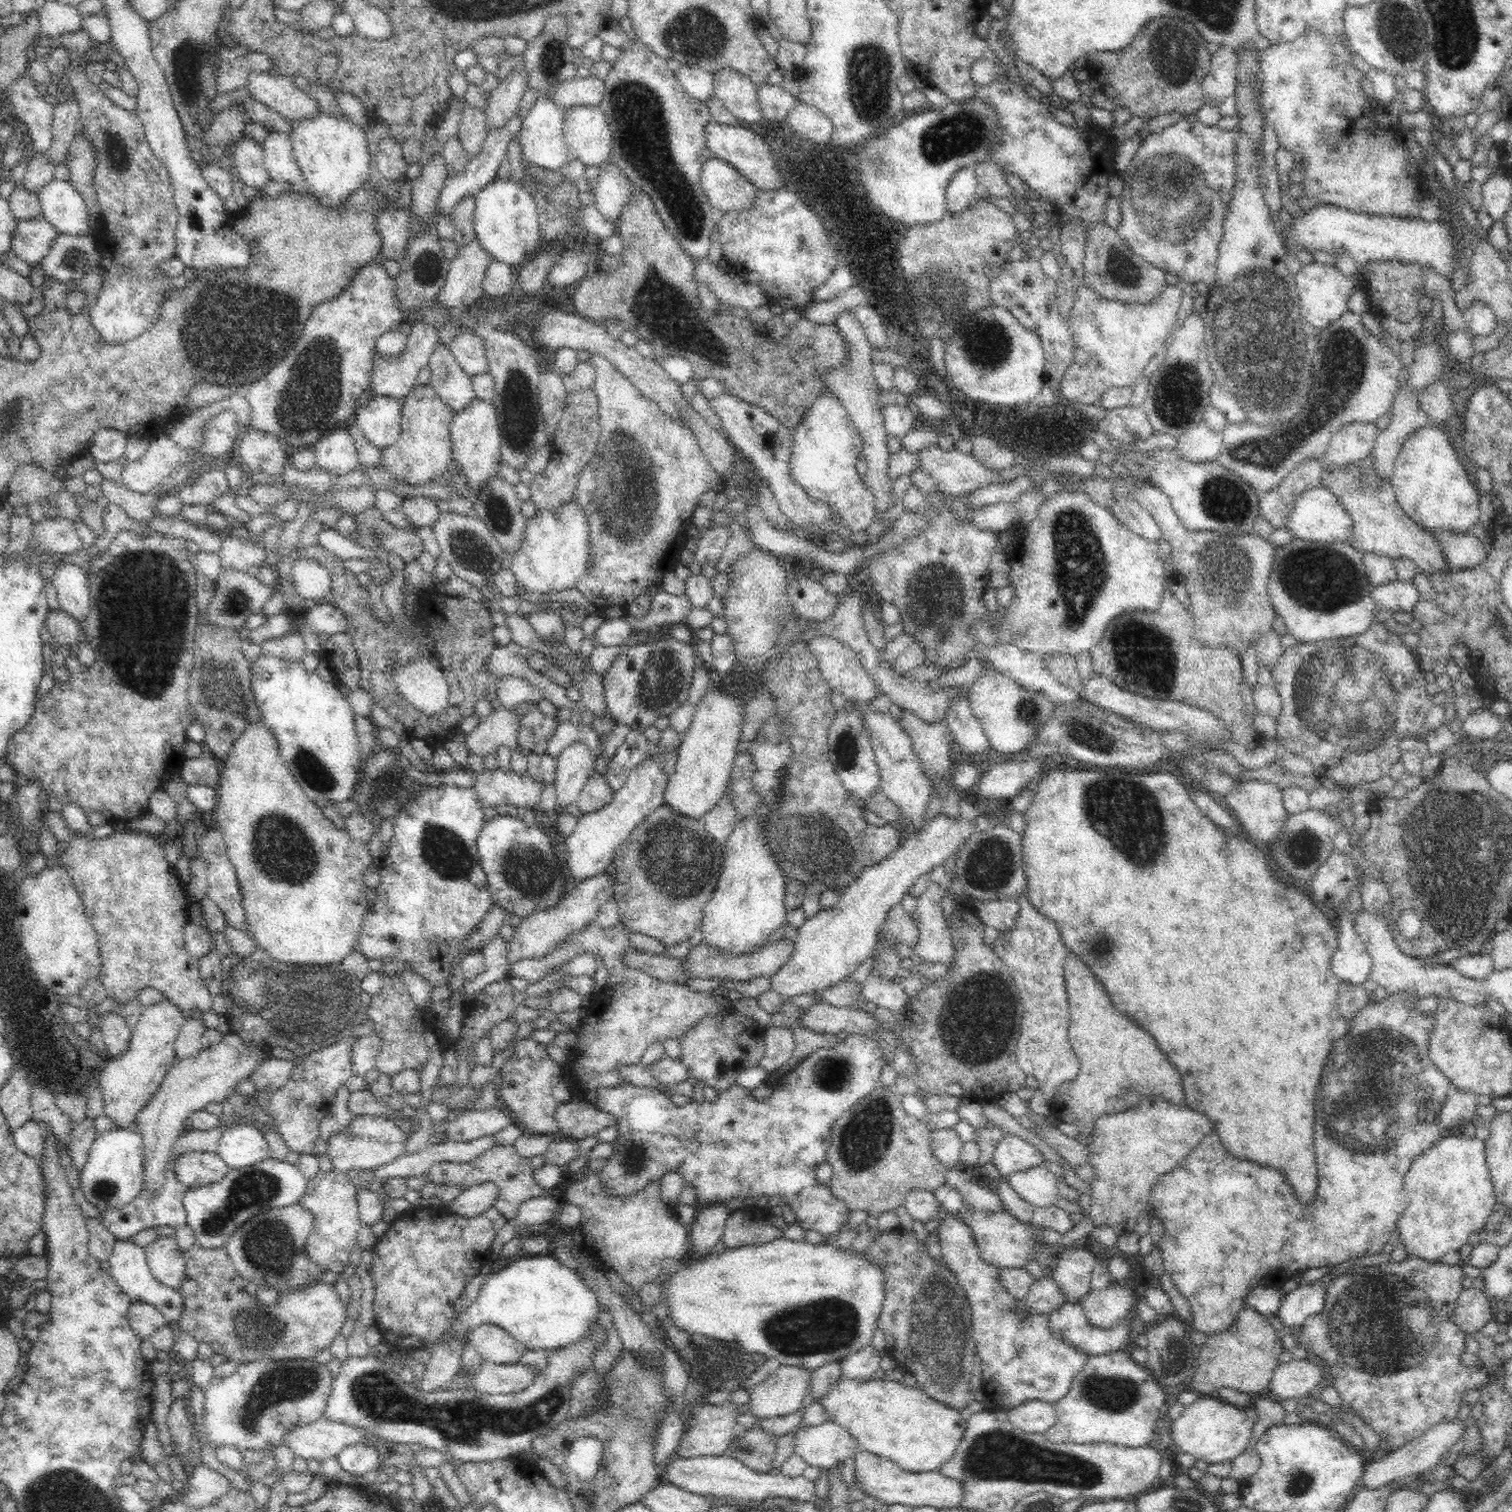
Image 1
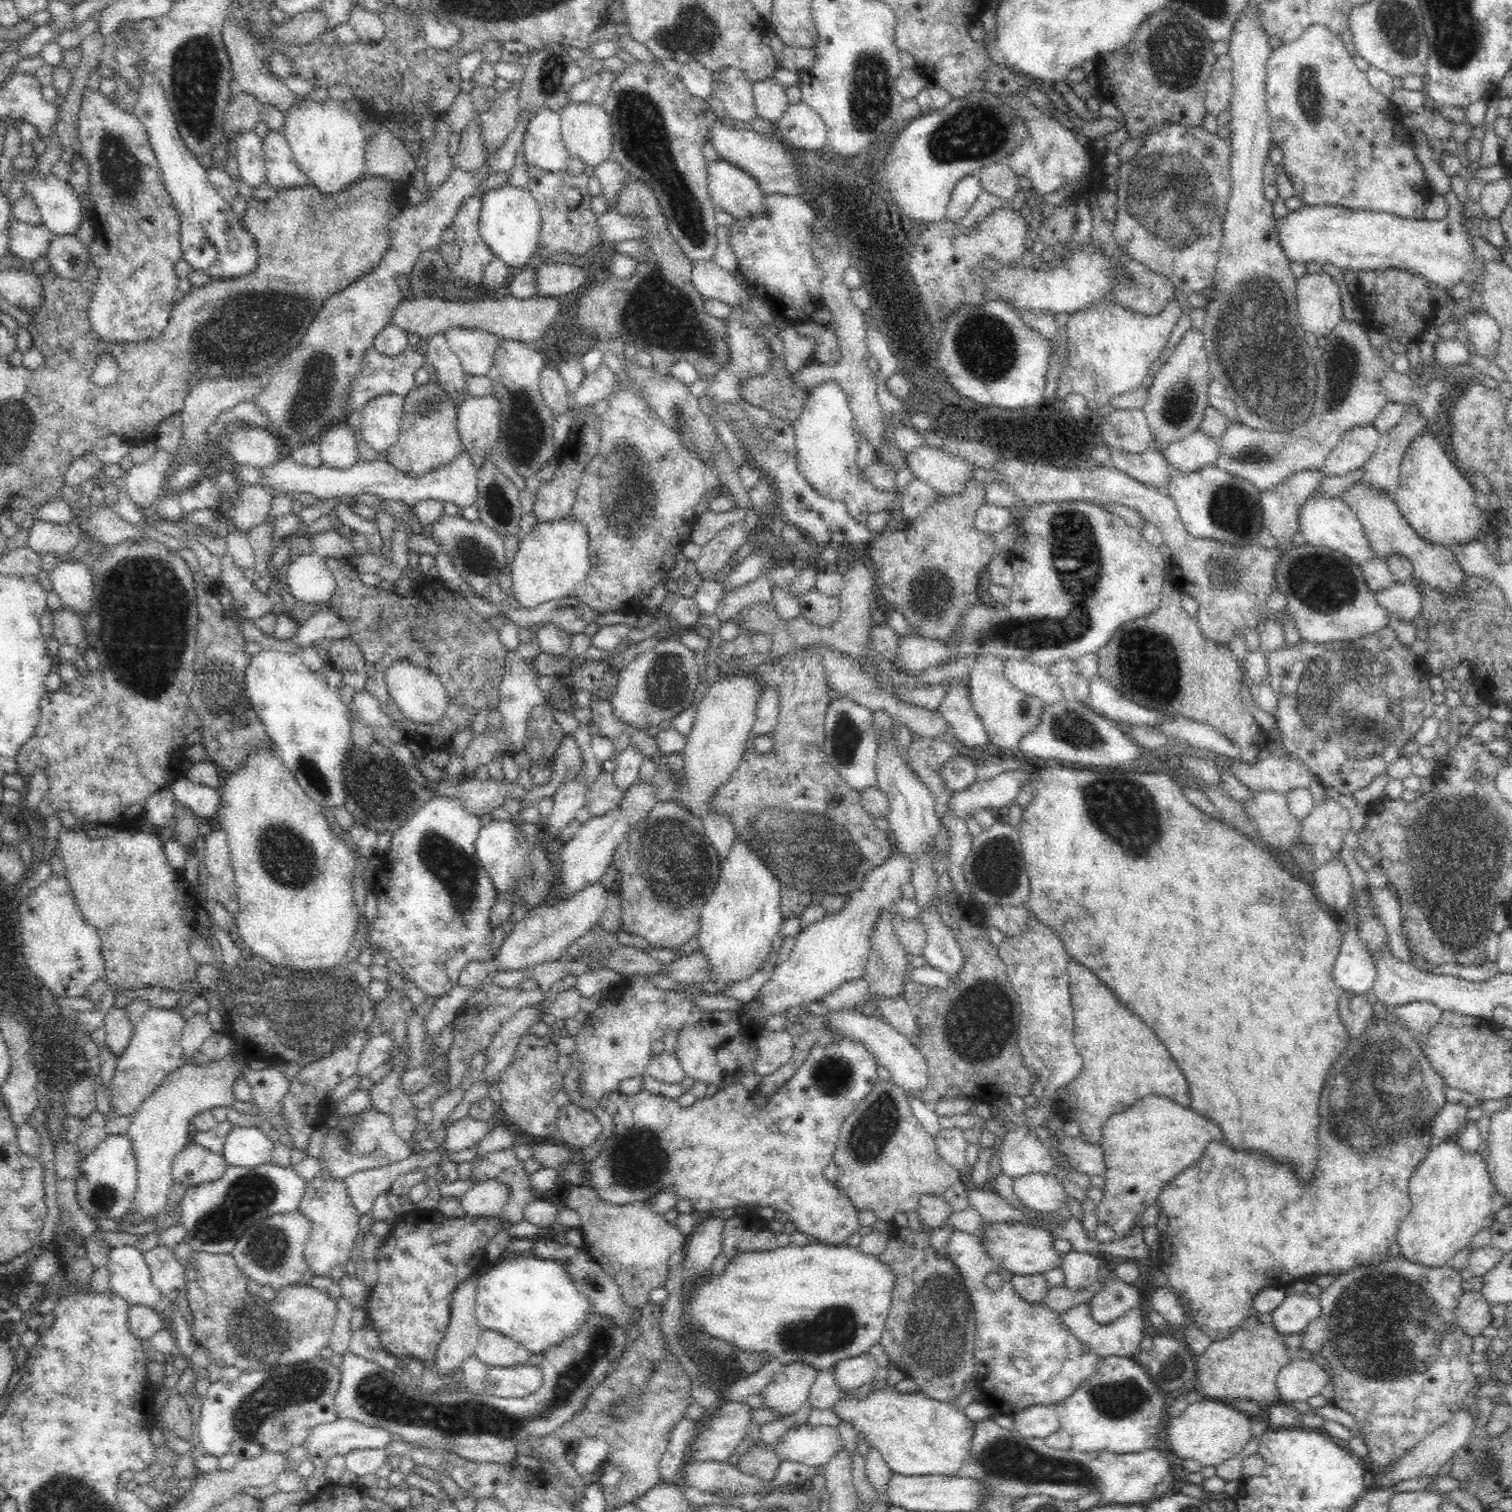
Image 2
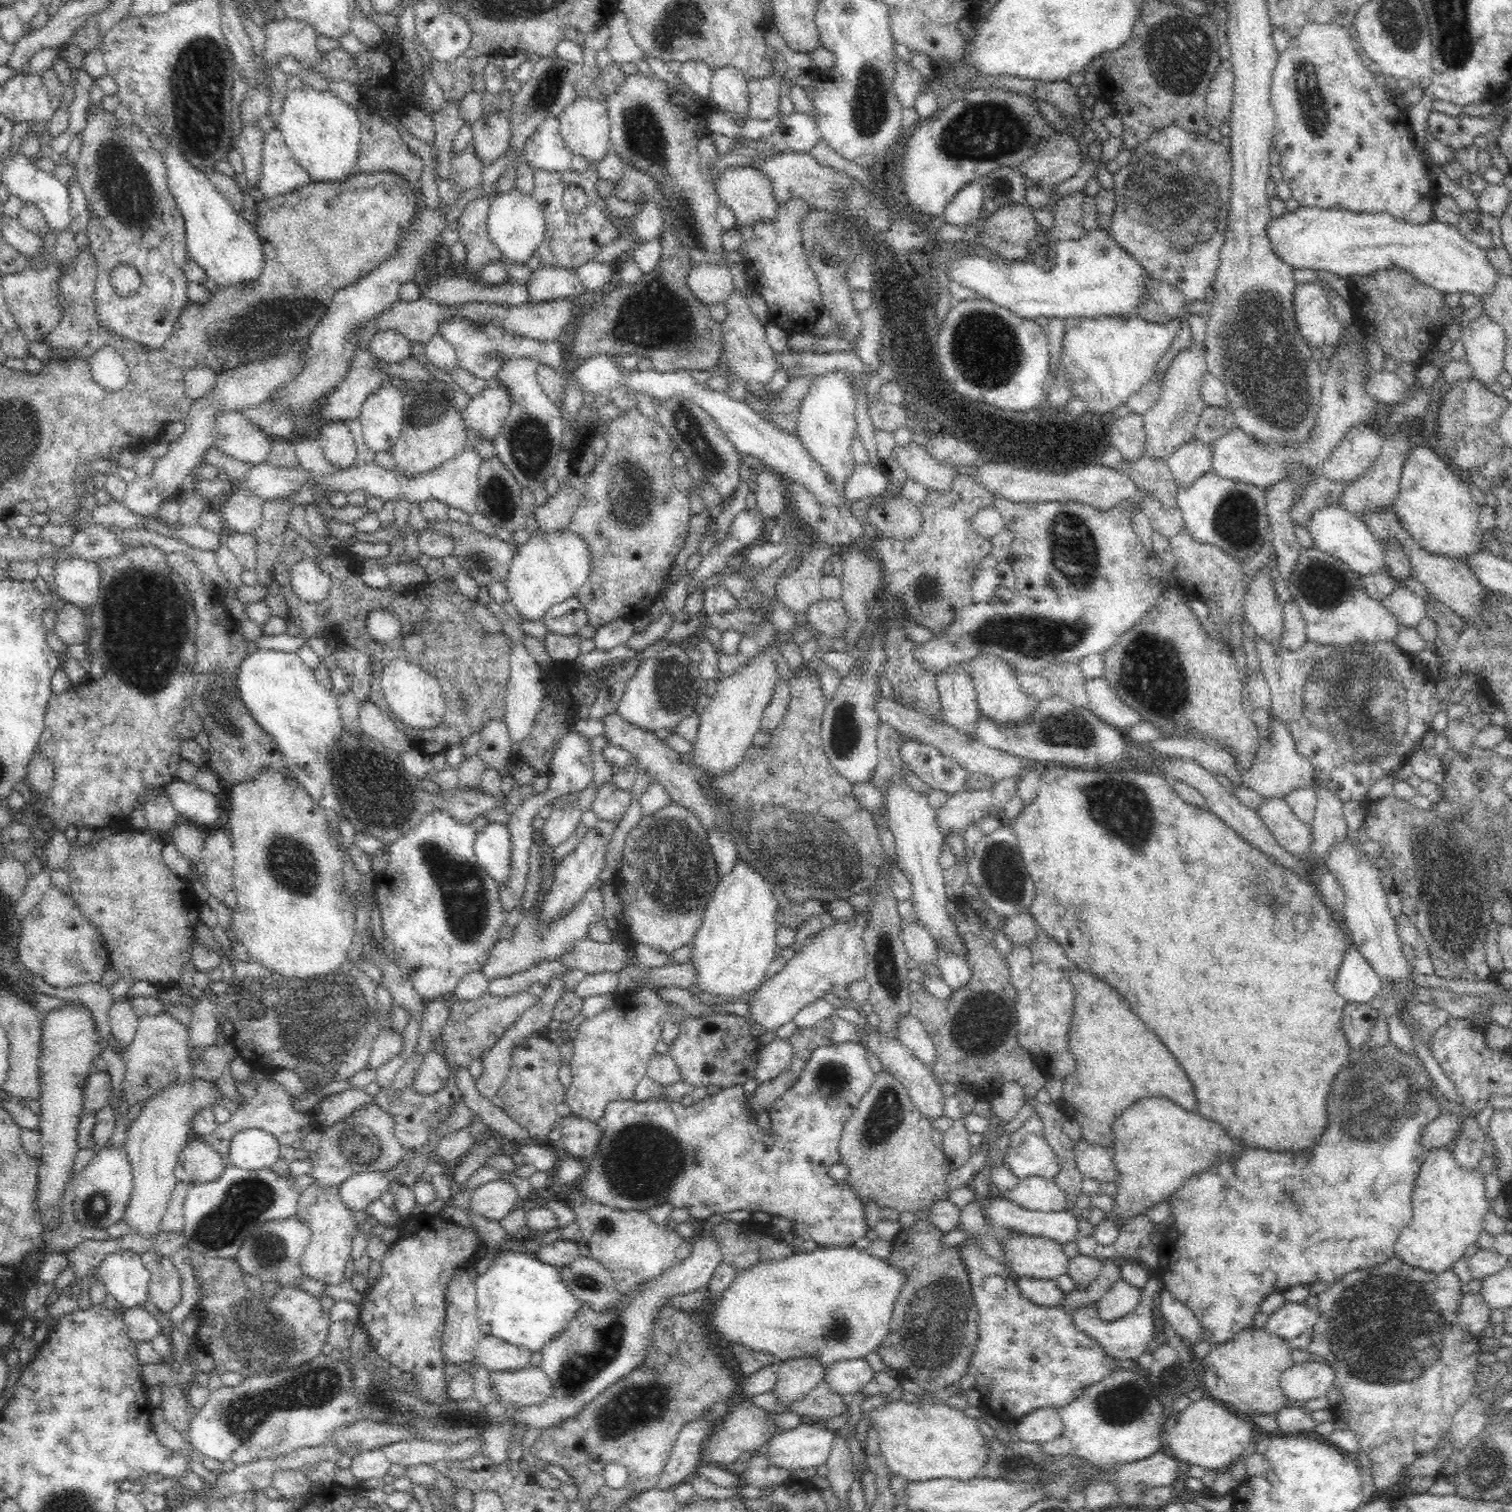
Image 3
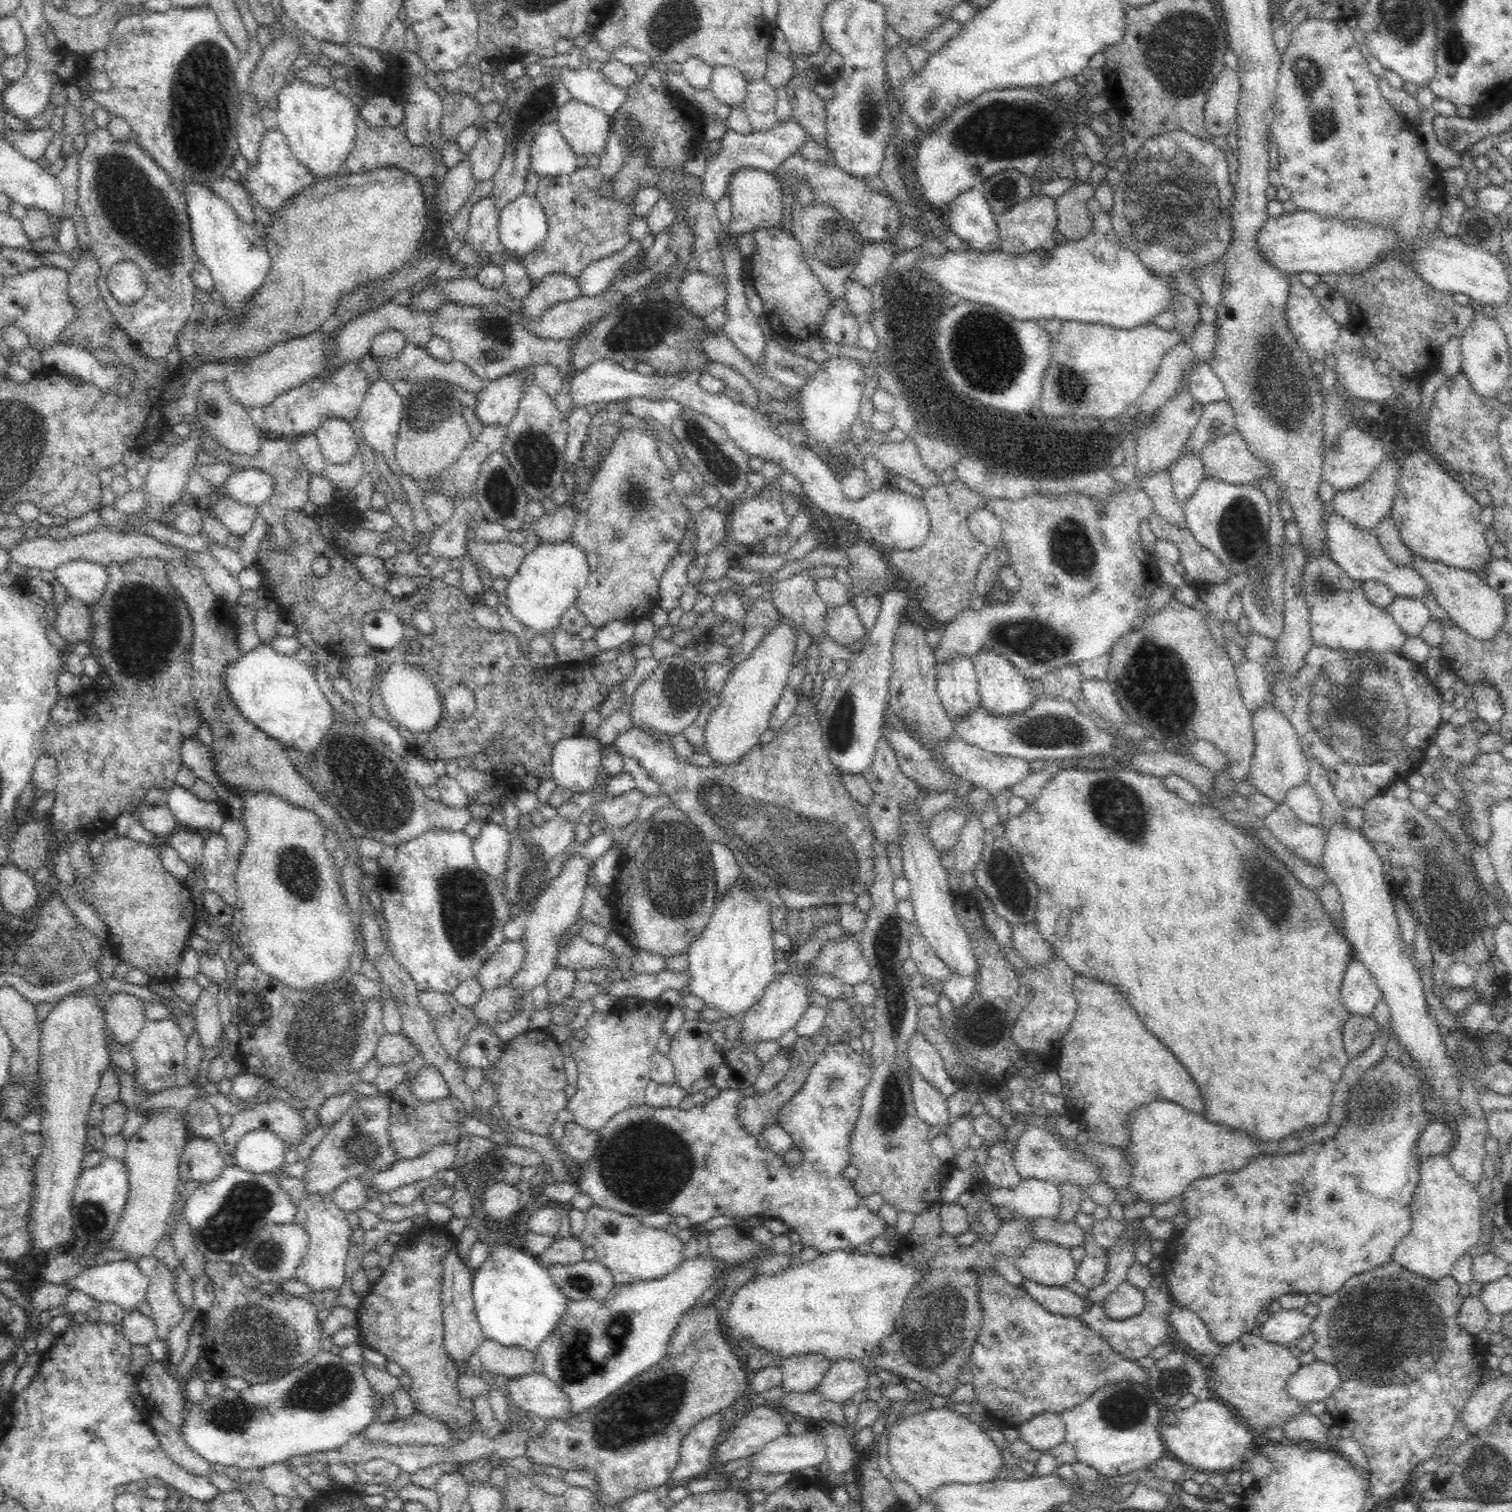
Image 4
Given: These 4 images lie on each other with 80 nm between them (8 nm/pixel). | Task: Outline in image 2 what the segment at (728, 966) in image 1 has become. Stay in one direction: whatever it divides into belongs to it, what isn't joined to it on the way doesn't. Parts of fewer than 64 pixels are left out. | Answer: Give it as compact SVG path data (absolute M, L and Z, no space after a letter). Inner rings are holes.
M694 951L690 956L679 957L668 965L662 965L660 975L672 978L680 984L694 985L708 982L710 971L702 951Z

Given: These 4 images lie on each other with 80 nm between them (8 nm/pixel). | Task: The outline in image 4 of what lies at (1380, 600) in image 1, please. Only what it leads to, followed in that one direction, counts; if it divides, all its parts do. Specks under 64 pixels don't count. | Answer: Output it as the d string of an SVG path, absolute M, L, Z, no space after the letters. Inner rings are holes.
M1395 598L1386 611L1408 638L1420 638L1424 628L1432 621L1425 604L1412 598Z

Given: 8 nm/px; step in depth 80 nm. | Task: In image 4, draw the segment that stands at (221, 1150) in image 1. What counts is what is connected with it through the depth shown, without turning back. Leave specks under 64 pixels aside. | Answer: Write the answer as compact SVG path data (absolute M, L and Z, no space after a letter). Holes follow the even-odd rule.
M254 1131L248 1132L244 1136L240 1137L240 1140L236 1143L235 1151L233 1152L234 1164L243 1168L245 1171L251 1173L260 1173L270 1175L277 1172L286 1164L284 1153L287 1151L287 1147L280 1140L280 1137L275 1133L269 1131Z

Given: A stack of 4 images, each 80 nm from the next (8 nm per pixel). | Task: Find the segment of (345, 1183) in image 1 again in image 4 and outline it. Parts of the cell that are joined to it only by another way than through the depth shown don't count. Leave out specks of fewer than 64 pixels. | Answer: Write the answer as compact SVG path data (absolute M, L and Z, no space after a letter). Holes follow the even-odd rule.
M306 1196L299 1204L295 1214L295 1223L300 1225L308 1235L308 1248L297 1268L294 1278L310 1288L310 1292L327 1290L338 1293L345 1281L346 1257L351 1247L348 1238L351 1225L346 1213L332 1203L332 1196Z

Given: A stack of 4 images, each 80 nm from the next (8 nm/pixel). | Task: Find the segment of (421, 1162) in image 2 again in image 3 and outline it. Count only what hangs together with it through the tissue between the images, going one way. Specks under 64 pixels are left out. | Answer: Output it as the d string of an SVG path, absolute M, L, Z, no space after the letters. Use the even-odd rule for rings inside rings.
M392 1169L382 1172L363 1172L350 1176L339 1187L341 1202L352 1212L365 1210L374 1200L380 1199L383 1192L389 1191L389 1178Z

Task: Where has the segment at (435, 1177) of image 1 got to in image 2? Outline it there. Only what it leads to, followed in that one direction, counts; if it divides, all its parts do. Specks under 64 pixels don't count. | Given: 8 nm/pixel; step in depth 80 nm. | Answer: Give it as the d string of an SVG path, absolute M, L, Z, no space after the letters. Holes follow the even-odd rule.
M513 1147L493 1152L479 1164L474 1172L479 1182L494 1180L510 1187L510 1200L502 1209L500 1219L510 1226L525 1220L525 1208L534 1200L529 1175L524 1171L522 1161L516 1159Z

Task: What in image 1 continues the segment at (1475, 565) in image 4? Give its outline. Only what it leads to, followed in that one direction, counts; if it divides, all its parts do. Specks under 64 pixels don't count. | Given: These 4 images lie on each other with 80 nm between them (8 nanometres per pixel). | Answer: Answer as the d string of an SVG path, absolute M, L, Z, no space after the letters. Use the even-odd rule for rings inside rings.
M1425 425L1402 445L1391 485L1402 511L1416 525L1435 536L1438 533L1466 534L1479 521L1480 491L1472 485L1448 432Z

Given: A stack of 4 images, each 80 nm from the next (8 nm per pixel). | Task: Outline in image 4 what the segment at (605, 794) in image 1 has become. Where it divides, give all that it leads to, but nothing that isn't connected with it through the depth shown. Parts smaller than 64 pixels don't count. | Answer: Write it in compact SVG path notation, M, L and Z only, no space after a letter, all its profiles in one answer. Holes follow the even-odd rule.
M636 788L622 796L603 797L594 807L608 825L613 825L620 830L635 820L645 796L646 794Z

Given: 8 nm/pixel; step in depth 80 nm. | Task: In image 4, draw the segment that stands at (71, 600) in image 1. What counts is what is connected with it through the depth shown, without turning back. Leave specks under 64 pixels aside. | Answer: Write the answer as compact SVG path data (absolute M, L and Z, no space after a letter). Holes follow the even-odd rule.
M83 559L62 564L54 576L72 599L81 599L91 606L104 596L110 578L108 568Z

